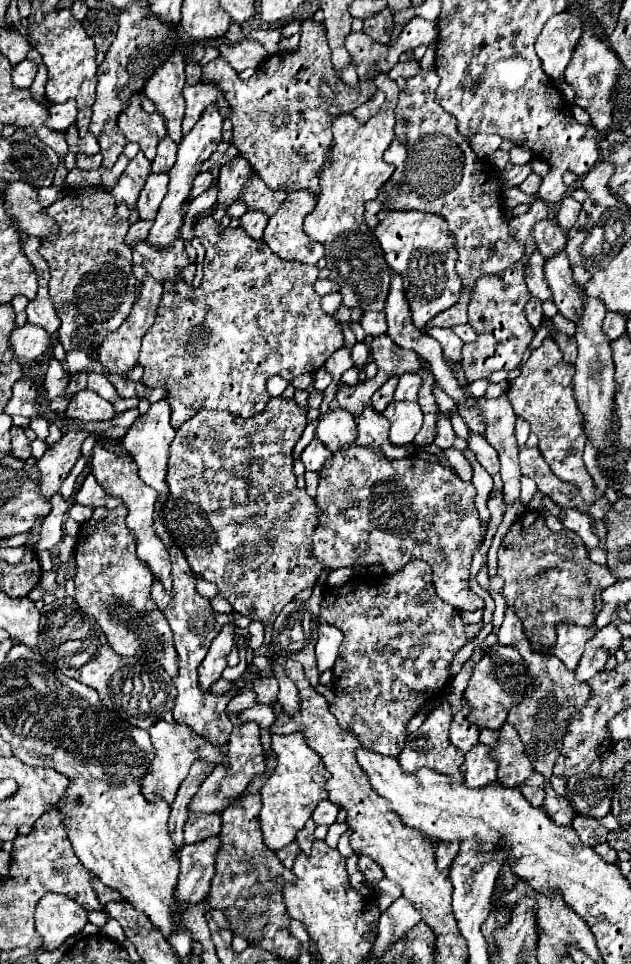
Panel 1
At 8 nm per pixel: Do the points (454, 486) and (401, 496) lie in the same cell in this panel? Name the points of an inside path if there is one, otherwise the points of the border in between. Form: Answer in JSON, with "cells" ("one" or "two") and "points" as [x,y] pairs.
{"cells":"one","points":[[427,496]]}

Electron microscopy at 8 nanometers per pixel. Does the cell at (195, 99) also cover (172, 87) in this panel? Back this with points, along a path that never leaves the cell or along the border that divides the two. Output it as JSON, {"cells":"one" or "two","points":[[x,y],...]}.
{"cells":"two","points":[[183,134],[182,123],[185,117],[186,110],[183,90],[187,84]]}

